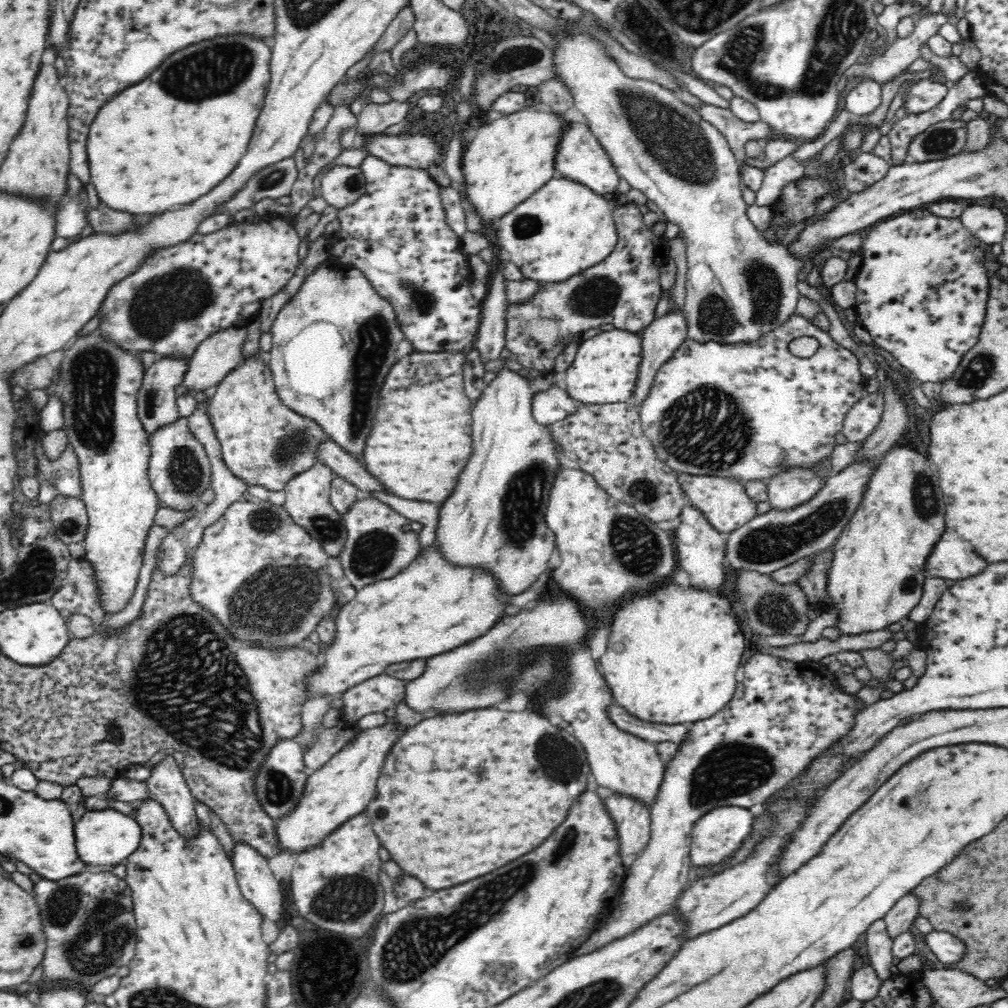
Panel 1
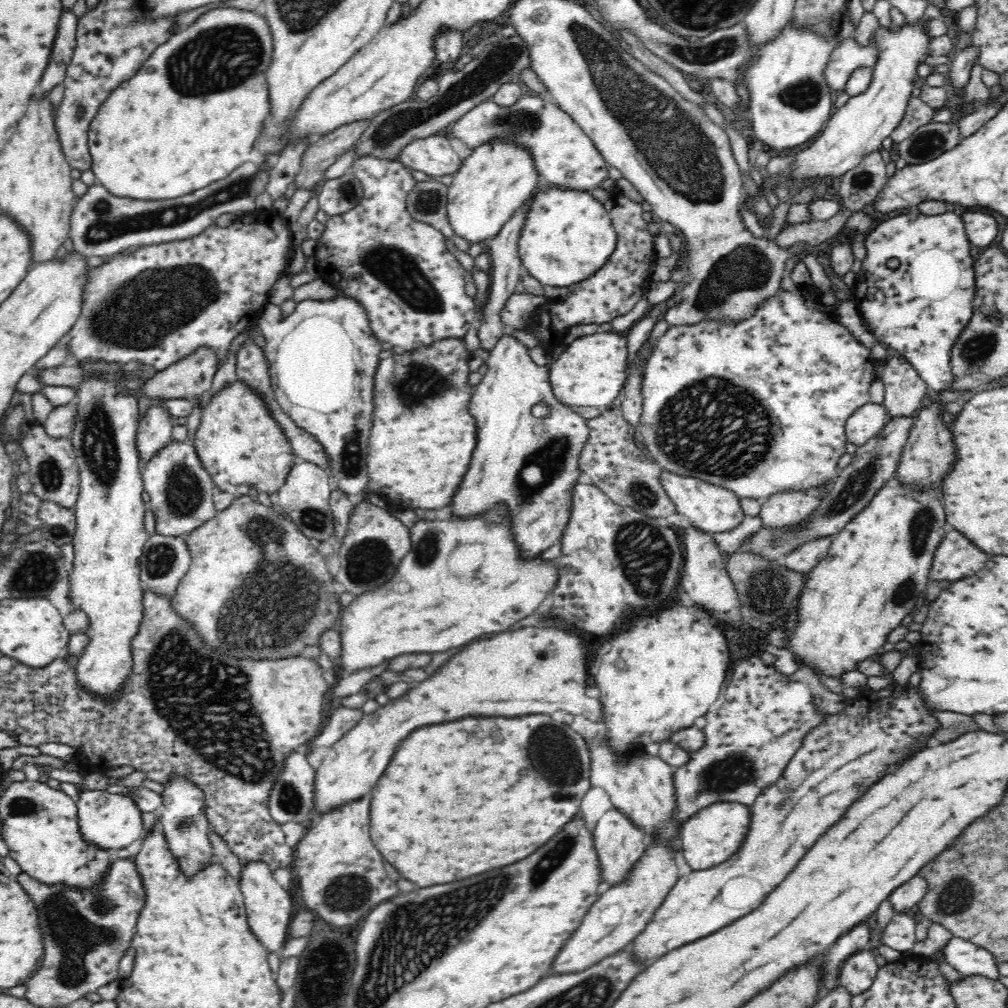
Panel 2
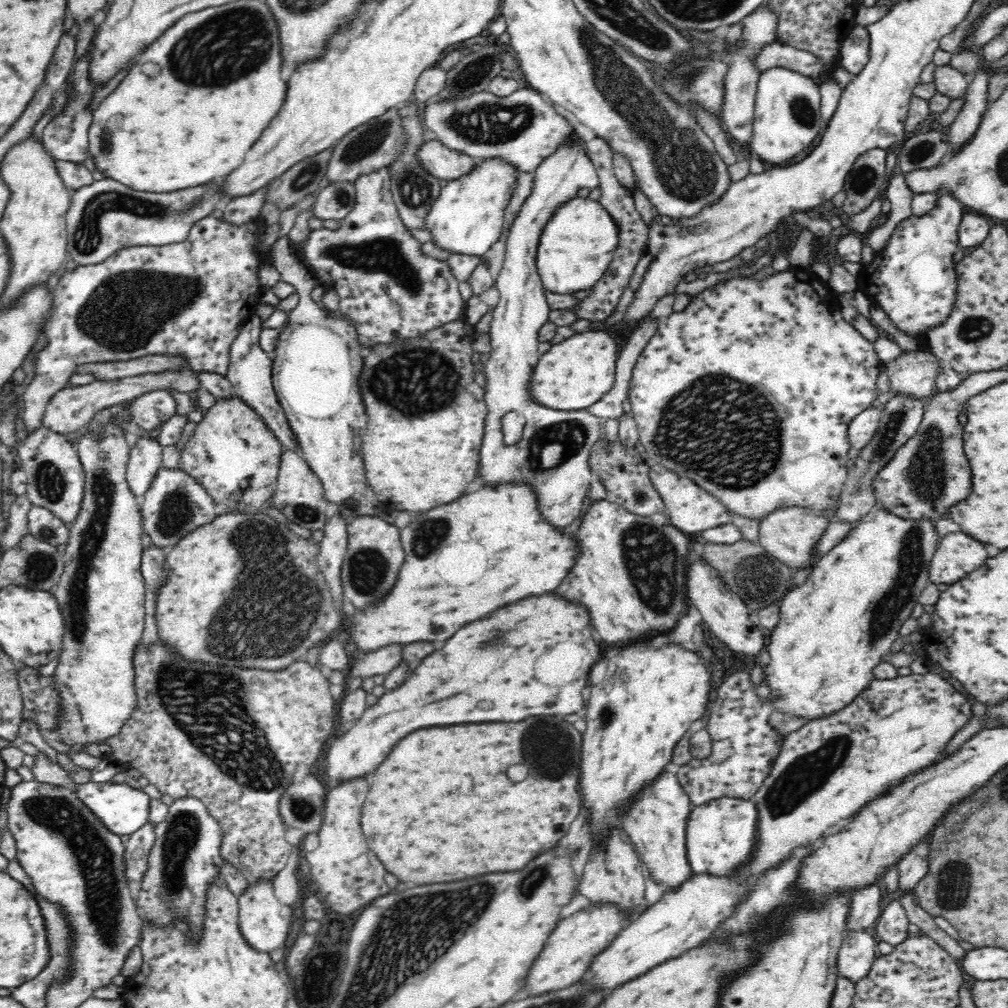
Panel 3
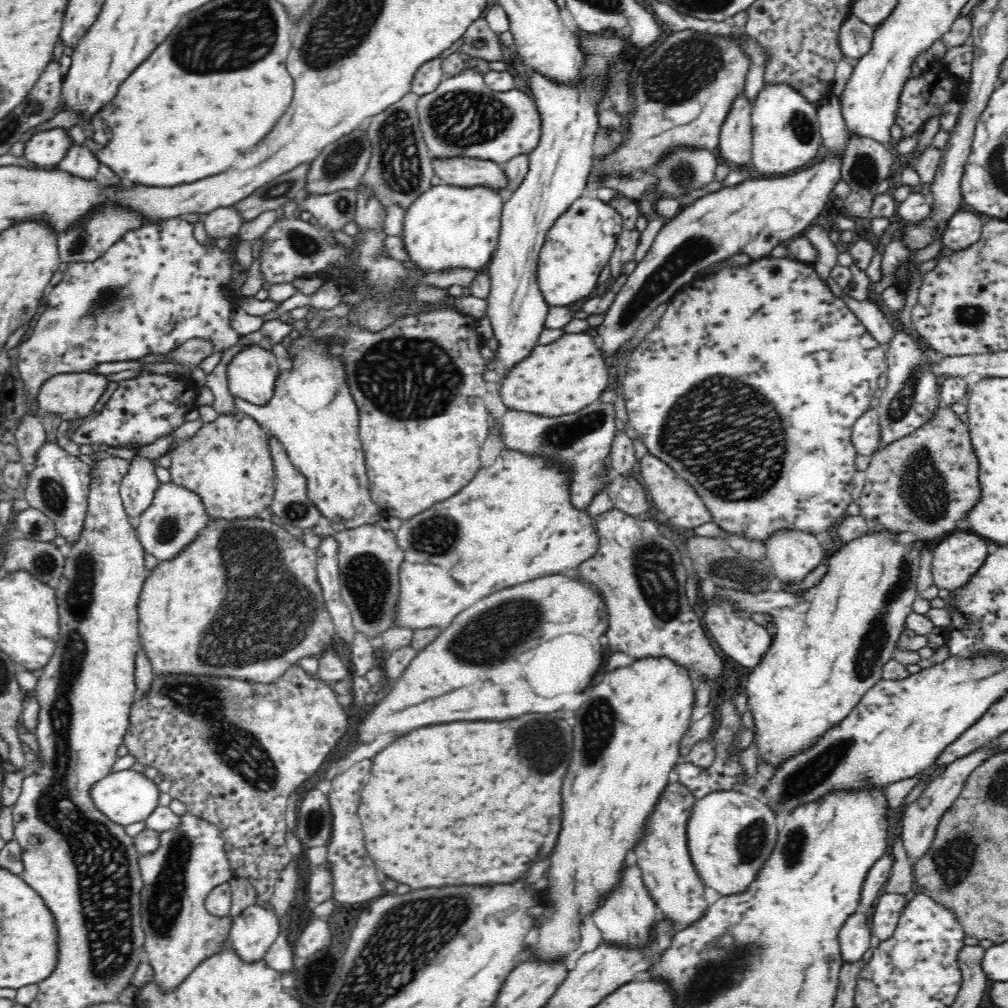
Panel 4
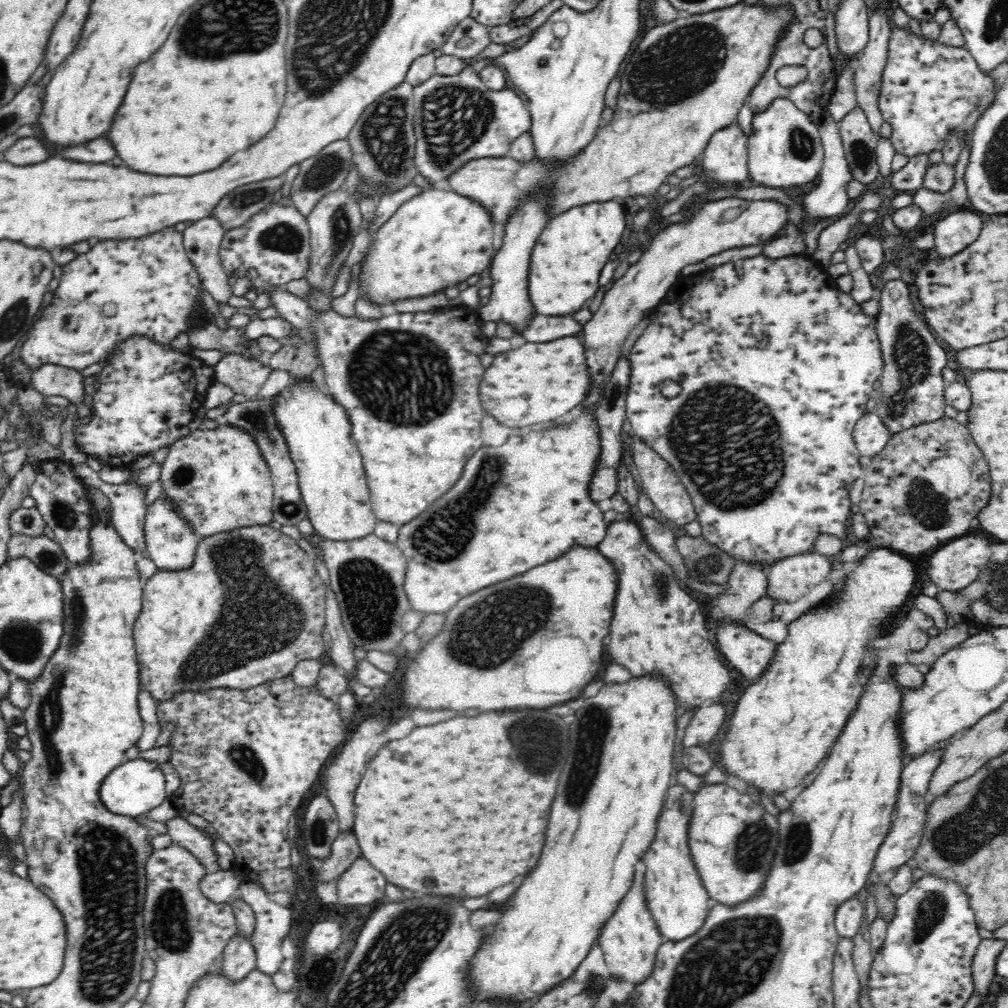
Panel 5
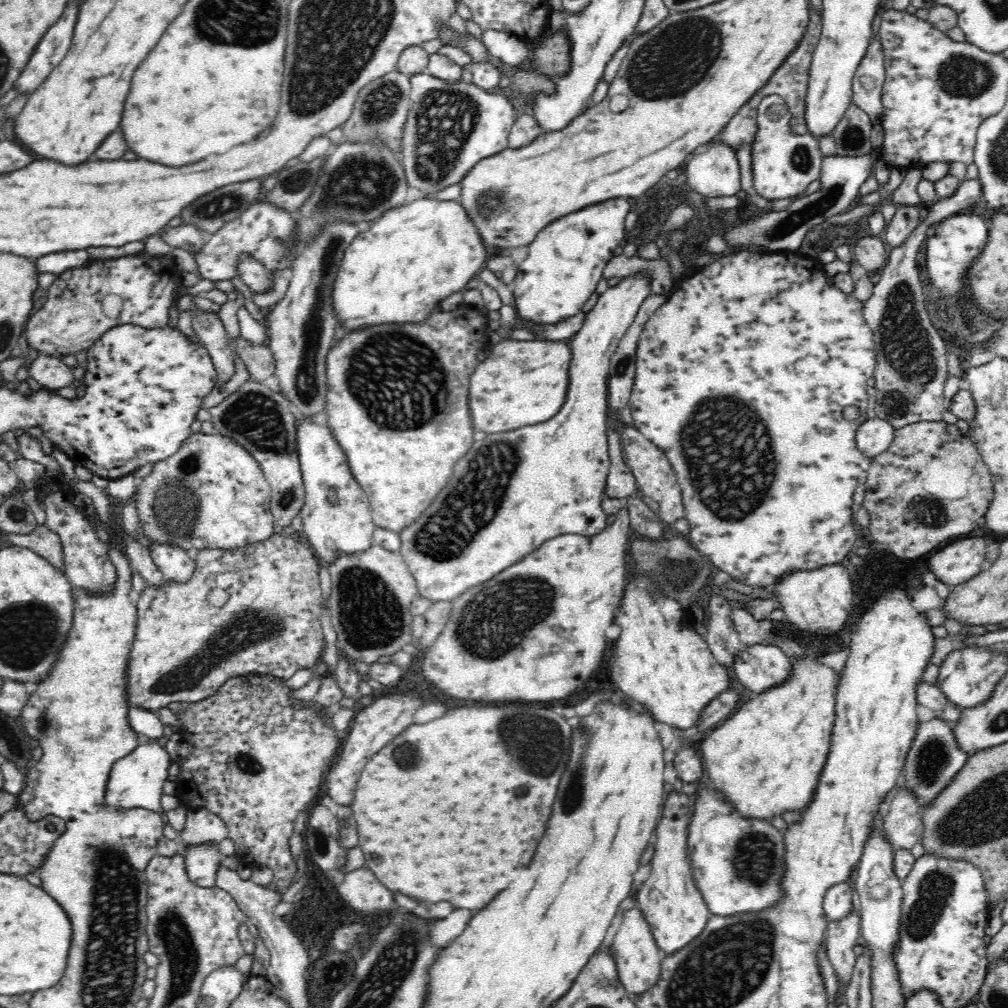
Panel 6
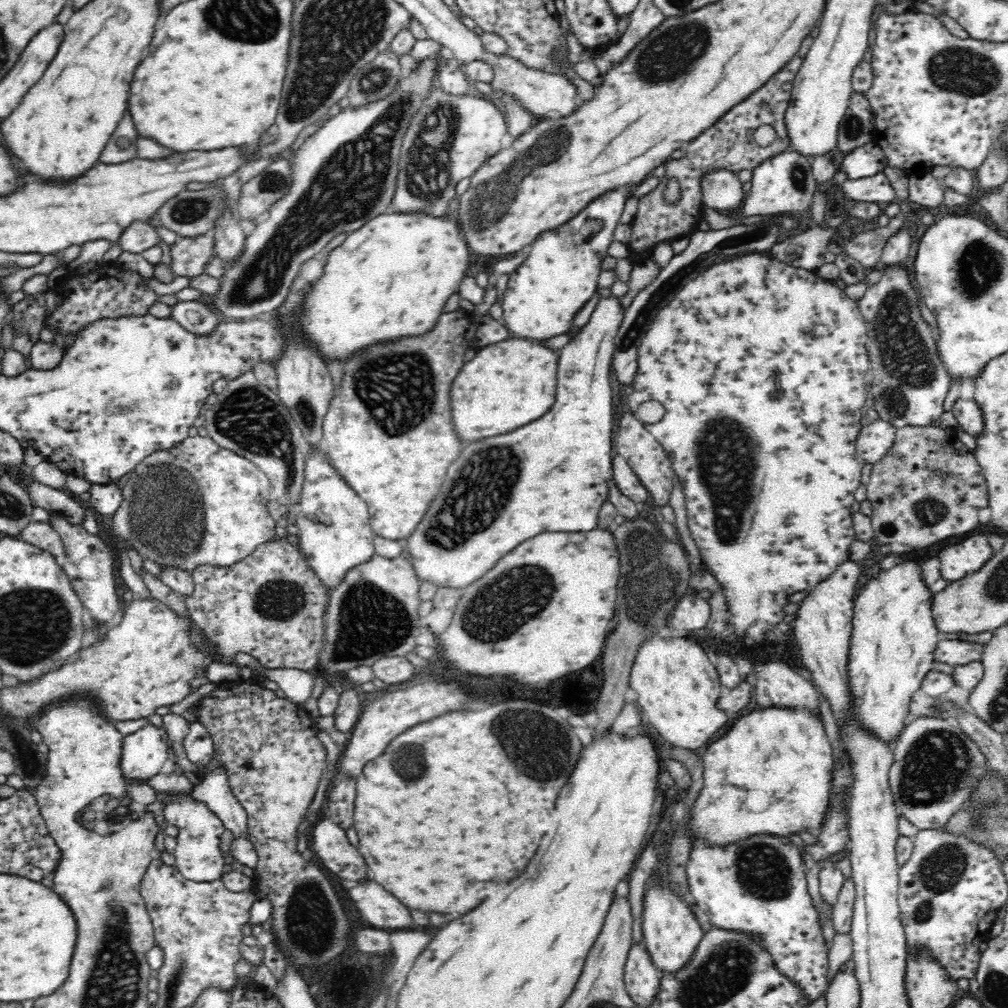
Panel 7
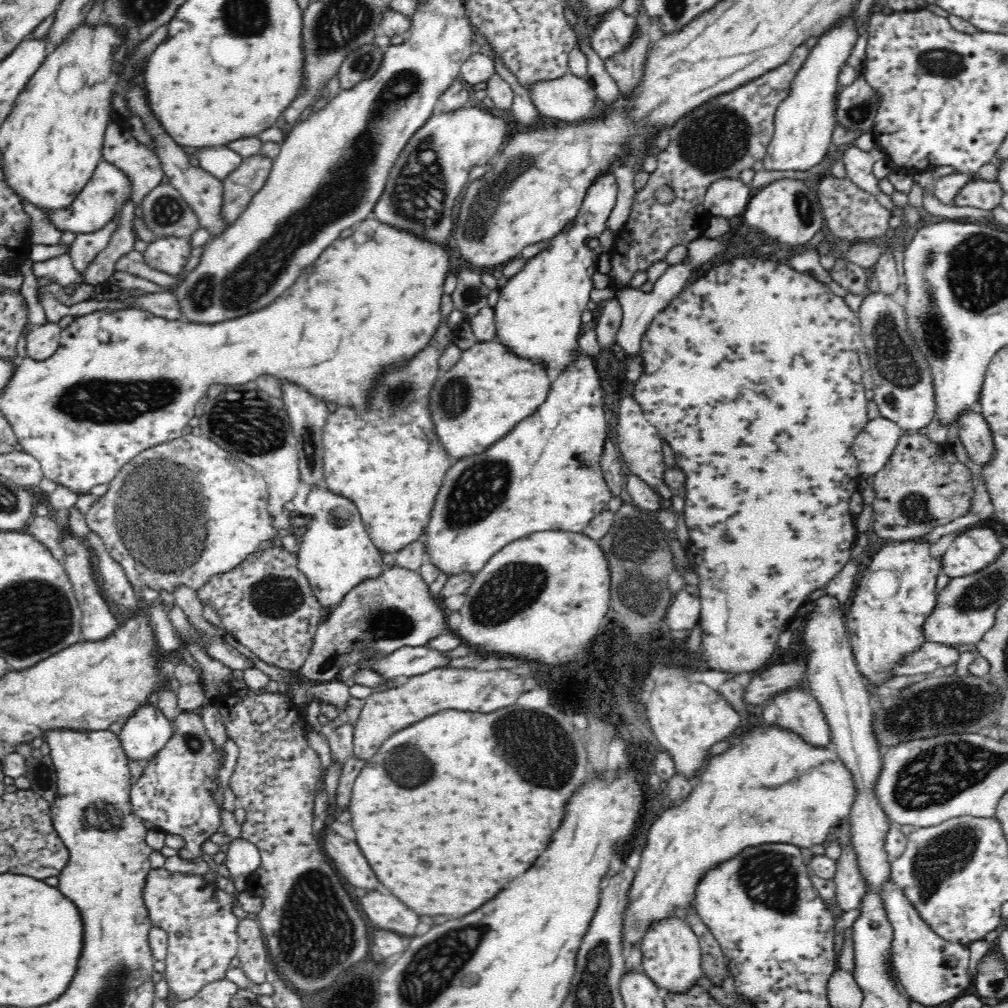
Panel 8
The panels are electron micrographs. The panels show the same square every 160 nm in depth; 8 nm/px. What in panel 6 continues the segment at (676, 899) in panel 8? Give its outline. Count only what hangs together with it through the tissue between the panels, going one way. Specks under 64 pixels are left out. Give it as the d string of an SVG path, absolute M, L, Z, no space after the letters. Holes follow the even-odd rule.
M823 652L816 657L794 661L790 680L746 701L721 726L707 732L701 762L717 791L746 820L772 820L784 812L804 812L814 800L822 770L831 746L835 718L835 694L838 672L821 664Z

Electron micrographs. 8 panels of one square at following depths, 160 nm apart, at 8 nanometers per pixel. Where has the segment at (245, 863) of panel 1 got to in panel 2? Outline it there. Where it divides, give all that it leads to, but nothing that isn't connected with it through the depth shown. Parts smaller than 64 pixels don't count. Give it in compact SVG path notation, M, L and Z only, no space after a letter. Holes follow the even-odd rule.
M261 860L242 864L239 887L244 897L247 923L256 939L271 953L279 953L288 938L289 922L292 920L292 898L288 891L274 878L273 870Z

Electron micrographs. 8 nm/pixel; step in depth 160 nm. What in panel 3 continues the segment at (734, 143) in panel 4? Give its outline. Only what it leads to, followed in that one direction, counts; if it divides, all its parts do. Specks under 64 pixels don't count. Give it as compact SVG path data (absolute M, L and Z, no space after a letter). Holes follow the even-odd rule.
M766 2L758 6L752 14L745 16L741 20L742 35L738 46L735 46L734 51L725 58L729 61L729 71L726 72L725 78L726 94L722 106L721 120L722 126L728 132L728 136L736 143L748 146L751 142L753 136L755 94L760 76L759 68L755 65L755 58L766 45L778 41L775 34L778 20L779 16L766 5Z

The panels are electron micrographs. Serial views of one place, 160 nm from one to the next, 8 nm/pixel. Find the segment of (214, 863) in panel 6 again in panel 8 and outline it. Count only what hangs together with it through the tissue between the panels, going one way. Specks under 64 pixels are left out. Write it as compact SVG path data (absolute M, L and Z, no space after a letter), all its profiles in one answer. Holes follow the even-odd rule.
M180 709L178 716L174 718L174 722L171 722L172 726L172 736L170 737L170 740L166 742L166 744L156 752L156 754L153 754L148 760L148 764L146 764L146 768L142 770L142 774L140 774L140 778L133 781L133 785L130 792L130 798L131 798L131 807L134 808L134 812L136 815L138 815L142 820L152 824L154 824L156 829L159 829L166 833L165 836L165 843L166 846L170 846L170 848L175 848L178 850L178 856L181 858L198 858L198 856L202 856L202 844L206 842L211 836L216 834L218 832L221 820L222 820L222 806L218 804L218 800L216 800L216 794L218 792L221 792L220 786L218 786L218 772L222 770L222 767L225 764L225 758L226 758L226 752L222 751L221 748L218 748L217 744L214 743L214 739L210 737L210 733L206 731L206 727L203 724L202 718L199 716L197 712L194 711L194 709Z

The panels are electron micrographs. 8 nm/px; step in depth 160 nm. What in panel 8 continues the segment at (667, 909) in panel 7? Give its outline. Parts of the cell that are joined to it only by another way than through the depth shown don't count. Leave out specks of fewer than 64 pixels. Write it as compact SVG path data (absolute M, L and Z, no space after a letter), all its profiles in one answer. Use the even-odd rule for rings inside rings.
M676 916L654 924L640 944L642 952L642 970L660 989L661 993L685 995L699 981L703 981L705 972L701 967L701 949L696 933L688 922Z

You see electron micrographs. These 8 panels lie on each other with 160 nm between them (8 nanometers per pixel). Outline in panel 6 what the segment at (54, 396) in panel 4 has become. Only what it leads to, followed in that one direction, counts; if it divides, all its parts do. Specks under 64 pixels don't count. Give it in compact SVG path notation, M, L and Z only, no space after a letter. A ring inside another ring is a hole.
M39 353L30 364L29 373L32 382L42 387L61 389L70 386L74 380L70 369L60 358Z

